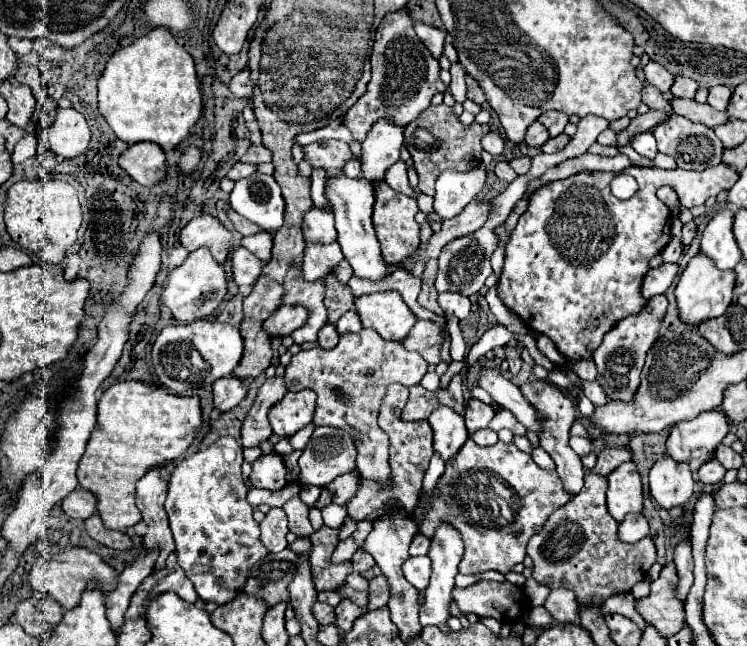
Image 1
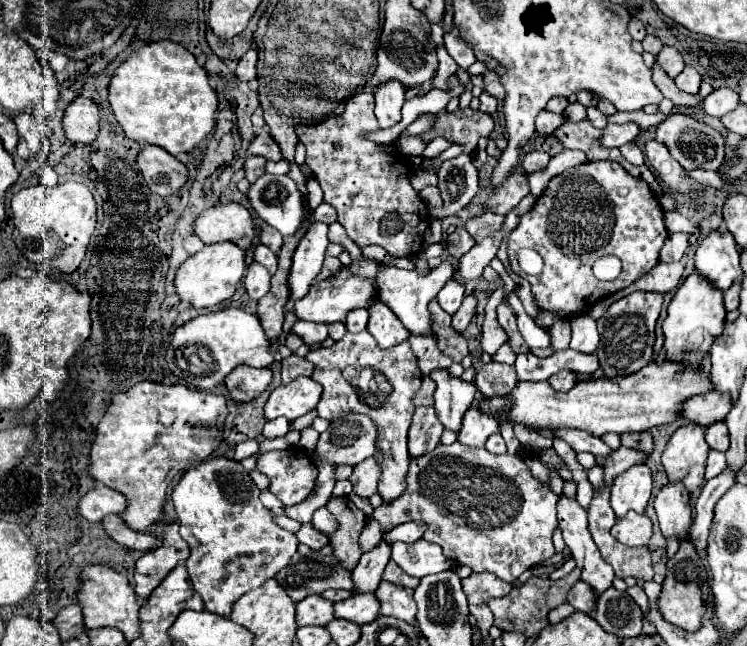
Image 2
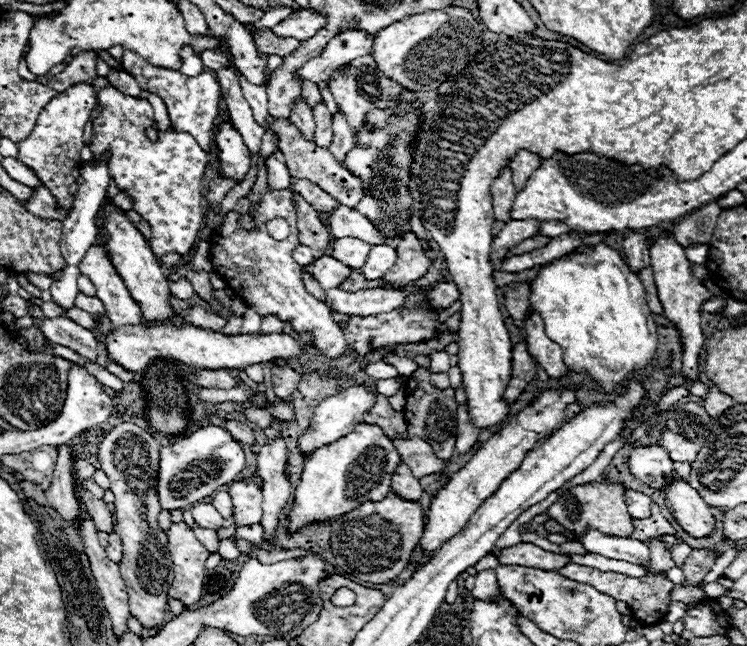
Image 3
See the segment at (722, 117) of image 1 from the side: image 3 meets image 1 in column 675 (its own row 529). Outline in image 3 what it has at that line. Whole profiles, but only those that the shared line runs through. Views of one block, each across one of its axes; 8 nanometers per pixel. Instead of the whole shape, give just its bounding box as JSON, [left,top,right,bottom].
[78,486,112,532]

